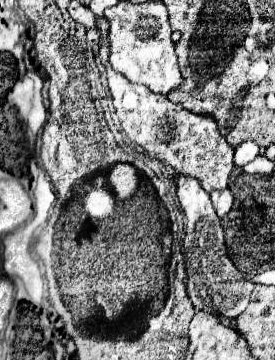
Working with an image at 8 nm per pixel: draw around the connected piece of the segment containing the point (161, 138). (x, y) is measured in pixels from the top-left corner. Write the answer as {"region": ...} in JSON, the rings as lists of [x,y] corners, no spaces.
{"region":[[[100,20],[98,28],[102,32],[100,40],[100,58],[108,72],[108,88],[112,94],[112,104],[120,118],[122,130],[130,142],[140,146],[148,156],[168,164],[178,174],[190,174],[200,182],[200,186],[210,194],[214,190],[228,188],[228,178],[234,168],[234,148],[222,140],[218,124],[214,118],[204,114],[194,114],[190,110],[182,110],[176,102],[170,102],[164,94],[154,94],[142,84],[132,84],[126,76],[112,70],[108,64],[108,22]]]}

